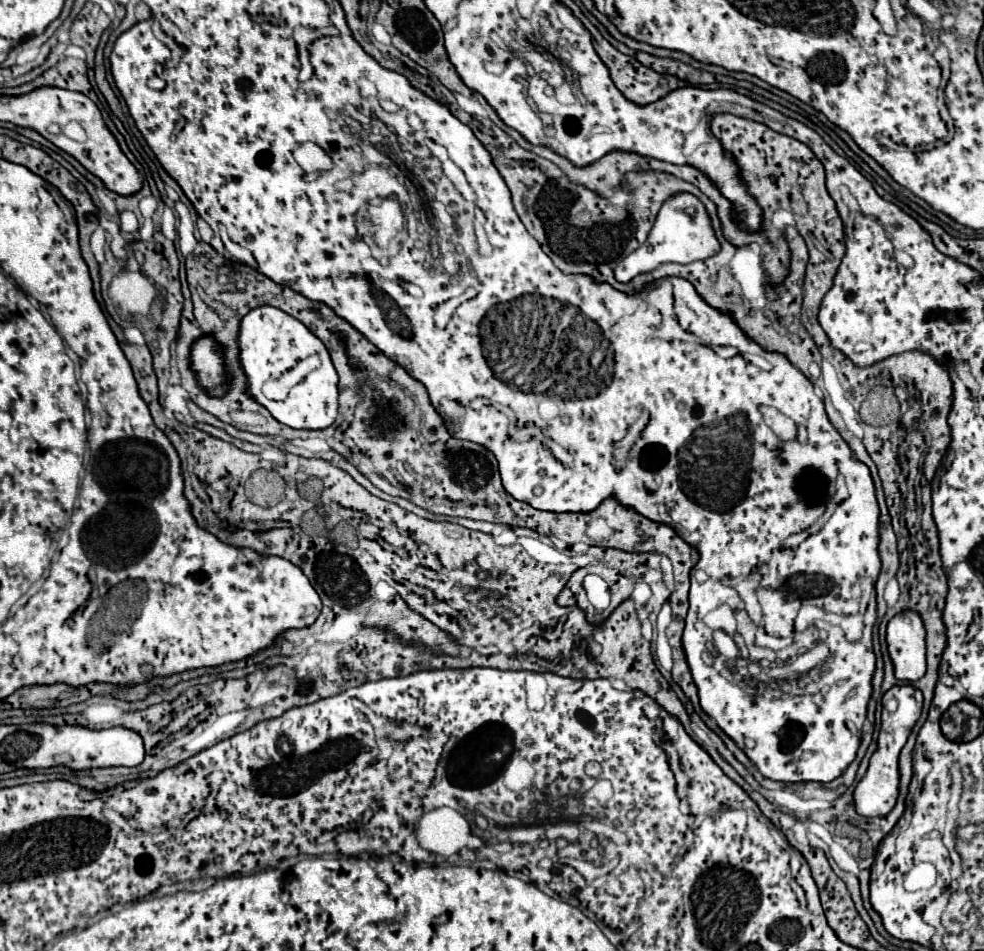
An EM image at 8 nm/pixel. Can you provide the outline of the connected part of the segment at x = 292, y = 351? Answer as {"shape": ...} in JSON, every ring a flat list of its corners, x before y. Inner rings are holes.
{"shape":[[263,305,251,309,241,319,239,333,241,363,249,377,249,393,265,405,271,415,295,429,325,429,337,417,337,371,323,341,315,337,301,321,287,315,285,311],[271,377,305,377,295,385,285,401,273,401,263,395,263,383]]}

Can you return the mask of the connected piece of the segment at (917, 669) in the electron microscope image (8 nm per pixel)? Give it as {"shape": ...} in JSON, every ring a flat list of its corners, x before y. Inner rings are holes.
{"shape":[[905,611,889,621,887,649,897,679,919,681,925,675,925,629,919,613]]}

